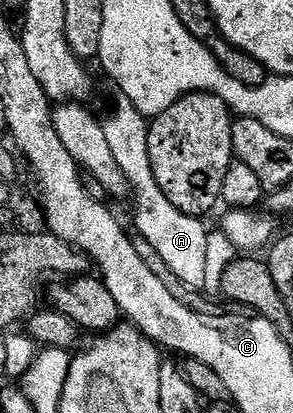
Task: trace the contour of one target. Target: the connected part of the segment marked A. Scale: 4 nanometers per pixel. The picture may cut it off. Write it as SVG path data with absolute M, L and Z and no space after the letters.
M118 98L114 104L114 113L102 120L102 129L104 130L104 138L108 138L108 147L112 149L112 154L115 155L116 162L120 165L120 170L124 170L124 178L130 182L132 201L134 200L135 206L138 207L137 235L150 243L152 250L156 250L156 254L160 254L160 258L164 258L168 270L177 274L182 282L186 282L192 288L203 289L206 286L206 272L212 267L210 236L206 233L206 228L202 225L203 221L199 217L189 216L176 210L176 206L172 206L172 202L168 202L164 190L160 190L160 186L152 174L152 162L148 158L148 134L150 130L147 117L141 116L132 106L132 102L128 102L125 98Z

